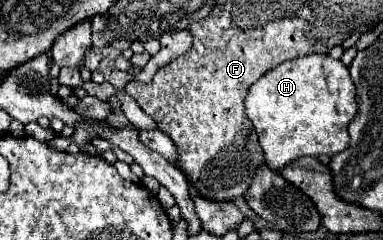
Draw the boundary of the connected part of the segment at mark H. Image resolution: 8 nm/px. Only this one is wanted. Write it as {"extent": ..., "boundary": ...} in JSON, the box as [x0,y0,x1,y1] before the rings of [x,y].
{"extent":[245,54,357,170],"boundary":[[[305,54],[281,62],[261,76],[251,86],[245,108],[259,136],[267,166],[281,170],[301,156],[333,156],[349,146],[347,126],[357,114],[355,84],[341,60],[333,60],[329,54]]]}

